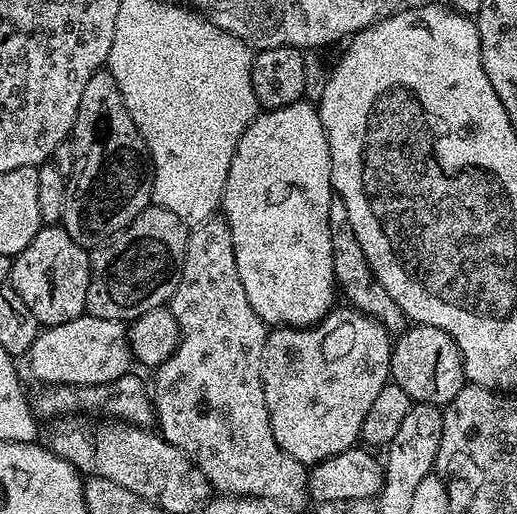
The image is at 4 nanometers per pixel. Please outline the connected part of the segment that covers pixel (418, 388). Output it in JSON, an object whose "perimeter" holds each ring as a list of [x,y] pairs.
{"perimeter":[[[421,325],[407,326],[393,340],[390,348],[390,378],[396,385],[400,385],[400,389],[404,389],[404,393],[408,393],[408,397],[415,404],[426,403],[439,409],[445,408],[446,404],[451,403],[456,397],[456,393],[460,393],[460,389],[467,386],[468,383],[466,370],[462,364],[462,354],[456,341],[452,341],[452,337],[448,333],[444,333],[444,329]]]}

